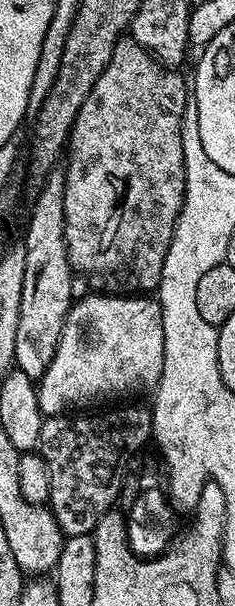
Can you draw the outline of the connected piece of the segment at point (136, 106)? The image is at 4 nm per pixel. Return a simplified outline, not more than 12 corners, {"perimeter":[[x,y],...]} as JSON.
{"perimeter":[[131,37],[66,144],[91,290],[159,288],[190,91]]}

